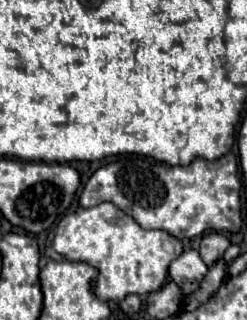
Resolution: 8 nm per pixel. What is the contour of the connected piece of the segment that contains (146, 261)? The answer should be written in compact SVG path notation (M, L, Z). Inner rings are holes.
M112 202L94 208L78 208L66 214L46 238L46 256L60 262L86 262L98 270L94 294L100 300L120 302L128 294L150 294L160 290L168 276L168 264L182 252L180 240L164 230L144 230L136 220Z

